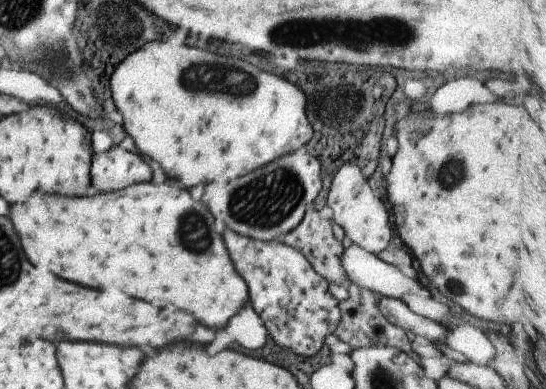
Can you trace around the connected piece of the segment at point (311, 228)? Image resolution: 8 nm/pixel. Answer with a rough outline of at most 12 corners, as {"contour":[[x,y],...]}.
{"contour":[[313,206],[282,242],[328,284],[349,283],[335,222]]}

